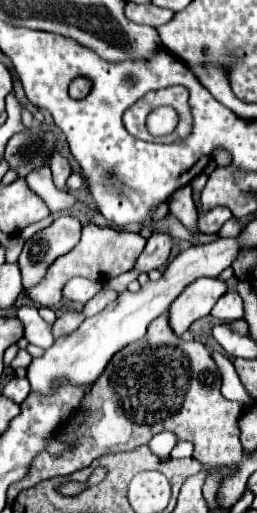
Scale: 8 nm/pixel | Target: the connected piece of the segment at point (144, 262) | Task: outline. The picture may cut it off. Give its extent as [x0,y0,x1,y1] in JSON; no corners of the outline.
[133,232,171,274]

